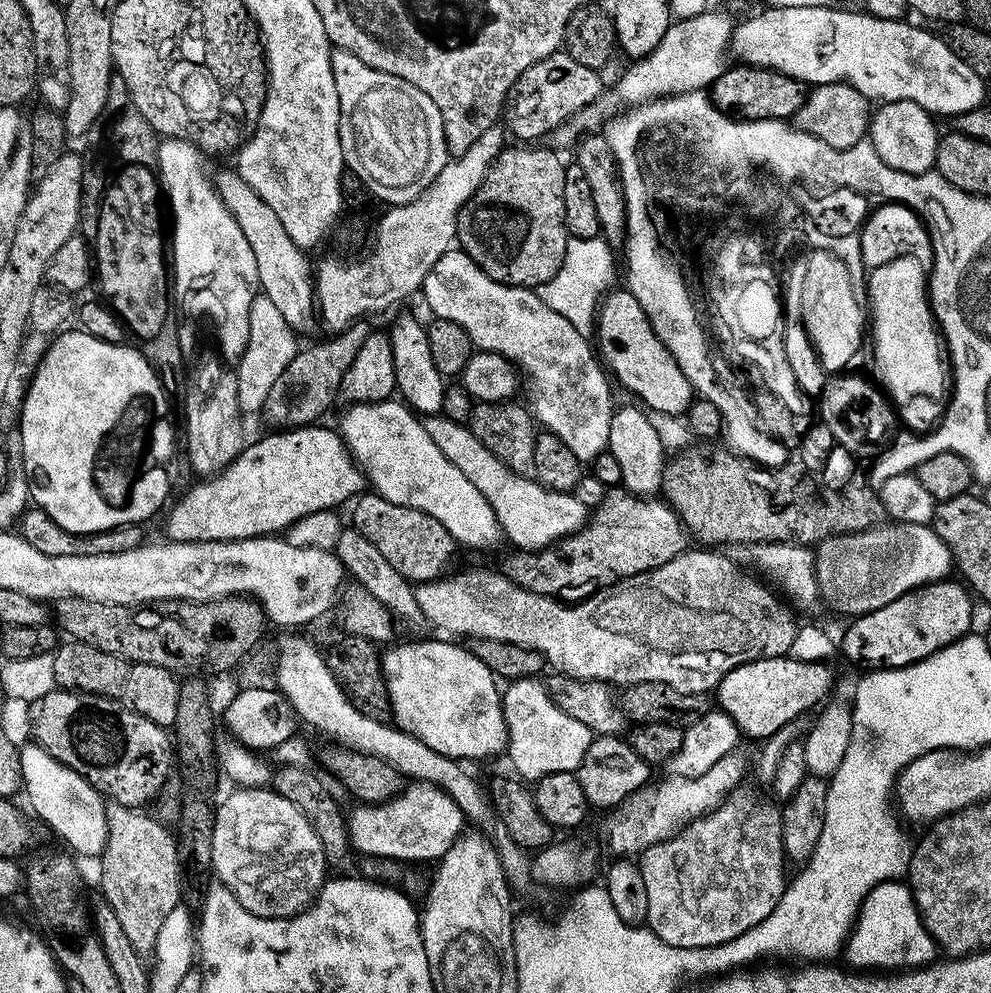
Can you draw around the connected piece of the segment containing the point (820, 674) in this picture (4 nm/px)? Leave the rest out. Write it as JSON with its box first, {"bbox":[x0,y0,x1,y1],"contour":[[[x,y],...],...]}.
{"bbox":[714,655,832,742],"contour":[[[791,655],[765,656],[762,660],[751,660],[739,664],[720,678],[719,684],[714,689],[719,710],[724,712],[737,724],[739,731],[749,736],[752,740],[763,742],[778,730],[789,727],[803,712],[808,712],[812,707],[823,705],[829,699],[828,691],[832,688],[831,663],[823,660],[802,661],[793,659]]]}

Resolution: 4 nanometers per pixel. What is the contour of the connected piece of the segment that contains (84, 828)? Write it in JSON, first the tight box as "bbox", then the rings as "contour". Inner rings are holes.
{"bbox":[20,742,108,857],"contour":[[[35,742],[20,748],[20,761],[24,775],[23,791],[28,791],[32,808],[69,844],[73,853],[99,857],[108,841],[106,800],[86,777],[80,776],[70,766],[55,760],[46,749]]]}

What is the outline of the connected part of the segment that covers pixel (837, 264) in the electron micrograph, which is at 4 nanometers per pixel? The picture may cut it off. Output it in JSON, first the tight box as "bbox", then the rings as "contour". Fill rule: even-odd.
{"bbox":[802,250,864,374],"contour":[[[816,250],[809,255],[806,286],[803,287],[802,310],[804,328],[820,356],[822,367],[828,374],[836,374],[856,356],[860,339],[864,336],[864,316],[852,289],[852,276],[848,268],[836,256]]]}

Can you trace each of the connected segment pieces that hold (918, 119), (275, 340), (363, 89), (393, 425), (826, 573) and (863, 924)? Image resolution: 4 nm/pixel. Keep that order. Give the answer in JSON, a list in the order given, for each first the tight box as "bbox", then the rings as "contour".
[{"bbox":[870,100,937,176],"contour":[[[909,100],[894,102],[893,104],[881,103],[880,108],[871,113],[870,116],[870,141],[872,140],[871,151],[877,160],[886,162],[899,172],[909,172],[915,176],[929,171],[936,163],[936,132],[937,121],[933,113],[926,111]]]},{"bbox":[234,294,296,413],"contour":[[[257,294],[254,302],[250,302],[250,338],[234,368],[238,380],[238,406],[242,413],[259,413],[263,409],[270,386],[274,386],[278,374],[282,374],[282,370],[286,370],[286,366],[290,366],[296,357],[296,336],[286,318],[282,318],[278,306],[274,306],[268,296]]]},{"bbox":[332,47,450,205],"contour":[[[333,47],[332,69],[334,70],[334,86],[338,86],[338,106],[340,107],[340,145],[347,171],[358,174],[367,190],[373,197],[385,200],[385,205],[408,204],[448,165],[450,153],[444,137],[444,119],[434,106],[434,98],[418,86],[398,78],[394,74],[386,74],[382,70],[374,70],[362,62],[354,54],[344,48]]]},{"bbox":[338,398,502,548],"contour":[[[389,398],[379,400],[377,404],[348,406],[340,420],[338,431],[352,453],[353,460],[360,465],[367,483],[376,487],[373,488],[375,495],[385,496],[395,504],[422,510],[430,514],[430,518],[438,518],[438,522],[442,522],[442,526],[446,526],[449,534],[456,539],[457,545],[469,544],[472,548],[492,548],[502,540],[502,529],[496,521],[490,502],[486,502],[478,486],[474,486],[474,482],[470,482],[470,478],[466,478],[466,474],[462,474],[462,470],[458,470],[458,466],[454,466],[454,462],[450,462],[450,458],[446,458],[446,454],[442,454],[438,446],[434,446],[434,438],[430,438],[421,417],[399,399]]]},{"bbox":[814,522,954,618],"contour":[[[881,522],[861,532],[842,532],[828,536],[815,545],[814,559],[816,581],[820,587],[823,603],[845,612],[848,618],[855,618],[870,610],[878,610],[886,606],[886,602],[894,602],[910,590],[921,588],[924,584],[933,584],[936,580],[943,580],[951,573],[948,571],[953,571],[954,568],[952,551],[927,524]]]},{"bbox":[842,880,938,970],"contour":[[[887,880],[874,890],[860,905],[860,914],[842,952],[858,970],[911,970],[927,967],[938,956],[936,942],[925,929],[924,919],[912,896],[912,889],[900,880]]]}]

